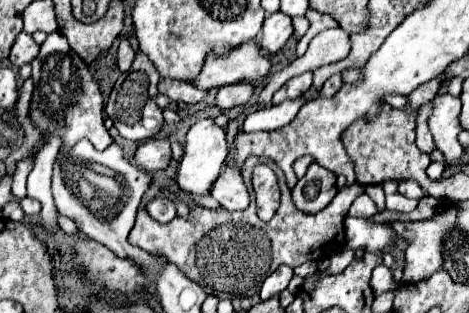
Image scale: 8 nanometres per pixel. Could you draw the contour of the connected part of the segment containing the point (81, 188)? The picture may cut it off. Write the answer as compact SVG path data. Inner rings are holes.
M86 139L78 141L68 153L60 153L52 173L52 193L58 213L70 217L86 237L106 245L122 259L134 259L148 273L156 261L152 261L150 253L130 245L128 233L134 227L140 199L150 183L150 173L126 161L118 143L112 143L106 151L96 151Z

